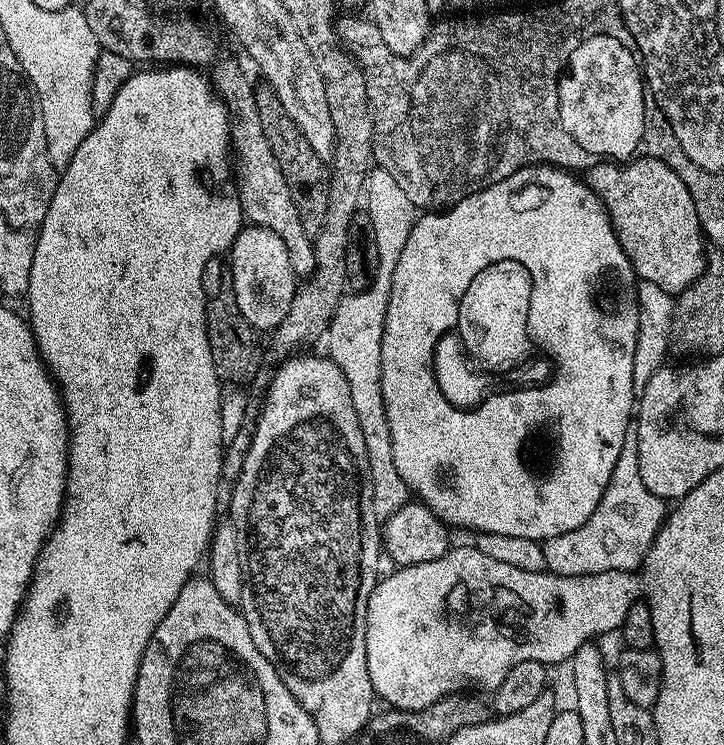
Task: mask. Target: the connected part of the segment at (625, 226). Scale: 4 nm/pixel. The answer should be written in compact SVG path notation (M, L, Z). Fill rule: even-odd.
M649 156L633 158L627 162L594 164L586 175L586 183L589 190L604 203L618 242L626 258L630 258L637 277L646 282L654 282L654 286L662 286L662 290L669 294L685 292L706 271L706 237L700 231L698 210L694 206L694 198L690 198L690 190L686 190L686 182L682 182L682 178L678 178L678 174L674 174L666 162Z

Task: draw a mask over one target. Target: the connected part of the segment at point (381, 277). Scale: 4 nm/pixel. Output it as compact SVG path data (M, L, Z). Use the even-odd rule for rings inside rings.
M373 167L368 174L366 185L366 208L368 204L368 220L372 223L372 236L376 239L376 260L380 265L376 268L376 277L372 280L368 292L345 294L340 298L340 305L334 310L332 321L328 324L326 355L346 374L346 382L350 382L350 402L354 402L354 410L358 413L358 426L362 426L362 434L366 438L366 454L370 458L370 478L372 479L372 505L377 520L383 522L394 514L401 506L409 503L410 493L406 482L402 482L402 474L398 474L398 466L394 464L394 442L390 436L390 422L386 420L386 402L382 398L382 334L386 322L386 306L390 306L390 286L394 278L394 266L398 266L398 258L402 258L402 249L406 247L406 238L410 238L410 230L416 225L418 209L406 198L402 186L386 174L386 170Z

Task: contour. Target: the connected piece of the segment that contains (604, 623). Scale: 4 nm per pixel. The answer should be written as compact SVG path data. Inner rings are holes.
M456 546L449 547L446 554L442 554L442 558L434 558L434 562L418 562L418 566L406 566L405 568L397 567L396 572L392 572L388 577L385 575L383 578L377 579L374 590L370 594L370 602L368 603L368 613L366 614L366 666L370 670L370 682L372 683L373 693L377 697L380 696L385 700L387 707L392 710L398 709L401 705L404 707L420 707L421 704L428 704L430 700L435 700L436 696L442 692L452 691L452 688L457 688L457 685L464 684L467 681L475 681L476 683L492 684L496 688L502 686L502 678L506 678L506 674L510 674L510 670L514 670L514 666L518 666L518 662L538 662L545 666L553 666L552 664L560 664L563 662L571 661L572 655L580 649L580 645L589 643L592 636L600 636L603 632L611 630L618 630L622 626L622 622L626 618L626 610L630 610L630 606L636 603L635 597L630 596L632 590L626 584L618 584L612 586L613 577L609 573L603 572L602 574L594 574L593 576L558 576L555 574L549 575L549 580L544 580L539 584L539 579L534 578L533 573L526 570L518 570L518 566L506 566L506 562L498 562L498 558L490 558L487 554L482 554L482 550L478 550L474 546L468 548L456 548Z

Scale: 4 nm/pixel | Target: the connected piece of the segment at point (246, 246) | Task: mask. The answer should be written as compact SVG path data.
M255 226L241 227L236 241L230 249L232 256L232 289L238 302L238 310L242 310L242 318L250 322L257 330L274 330L286 318L290 310L290 302L298 287L296 271L290 266L290 256L286 254L286 246L278 234L265 228Z

